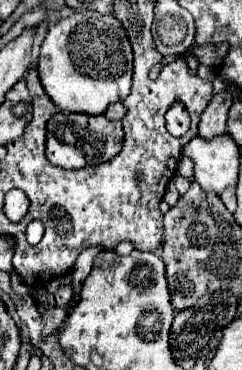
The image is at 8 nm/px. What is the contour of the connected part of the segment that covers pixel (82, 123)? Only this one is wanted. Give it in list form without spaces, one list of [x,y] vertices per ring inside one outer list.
[[[58,112],[48,122],[46,156],[58,168],[78,170],[84,166],[104,164],[122,150],[122,122],[110,122],[106,116],[86,116],[72,112]]]

